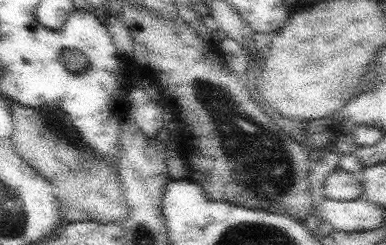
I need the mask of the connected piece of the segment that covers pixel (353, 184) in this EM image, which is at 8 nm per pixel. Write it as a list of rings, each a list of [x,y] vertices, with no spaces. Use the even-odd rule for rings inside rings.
[[[338,167],[324,181],[324,196],[334,200],[356,200],[363,193],[360,176]]]

